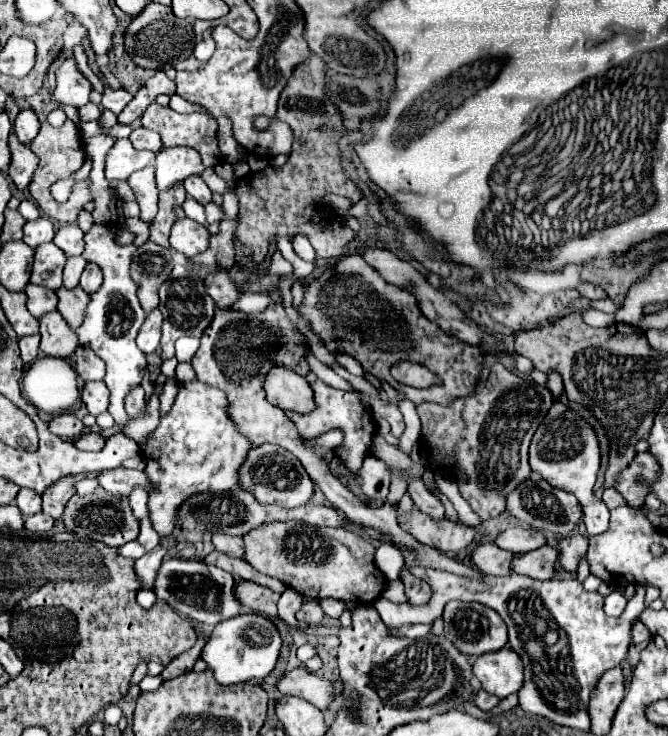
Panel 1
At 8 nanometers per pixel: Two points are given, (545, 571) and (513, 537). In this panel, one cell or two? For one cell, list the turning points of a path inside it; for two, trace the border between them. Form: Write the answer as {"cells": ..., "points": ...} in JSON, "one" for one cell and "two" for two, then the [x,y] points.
{"cells":"two","points":[[515,555],[525,554],[526,552],[535,550],[535,547],[547,545]]}

